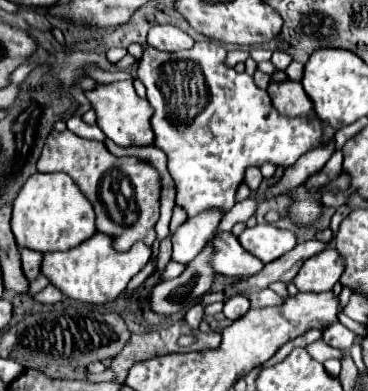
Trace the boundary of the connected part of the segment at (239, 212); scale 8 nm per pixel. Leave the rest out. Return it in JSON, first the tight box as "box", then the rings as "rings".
{"box":[218,198,258,232],"rings":[[[246,198],[242,202],[236,202],[236,206],[224,214],[224,218],[222,218],[220,226],[218,226],[218,232],[232,230],[232,226],[236,222],[246,222],[256,212],[256,206],[258,206],[256,198]]]}

